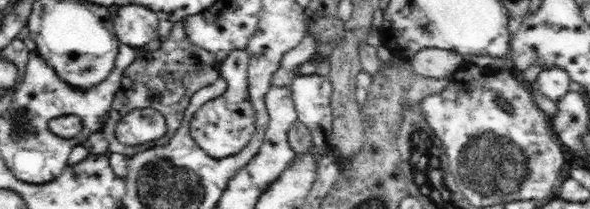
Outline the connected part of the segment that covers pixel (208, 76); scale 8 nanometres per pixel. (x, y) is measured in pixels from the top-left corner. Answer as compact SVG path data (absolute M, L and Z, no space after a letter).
M188 17L175 21L170 28L168 37L161 42L161 46L155 51L147 53L145 61L148 67L134 77L132 87L126 89L126 91L124 91L124 77L122 77L121 88L112 101L111 110L109 111L110 116L104 128L101 129L103 136L109 141L109 153L132 157L140 153L140 151L142 152L142 147L131 147L130 145L126 147L117 140L115 134L117 121L122 119L122 116L129 111L151 107L158 110L166 118L168 129L164 139L152 141L152 143L146 145L147 149L153 149L156 145L164 145L168 141L168 137L172 137L176 133L182 123L191 95L198 88L206 87L206 85L220 80L221 76L219 75L219 63L216 60L216 54L206 51L206 49L200 48L200 46L188 40L186 26L184 26L187 19Z

